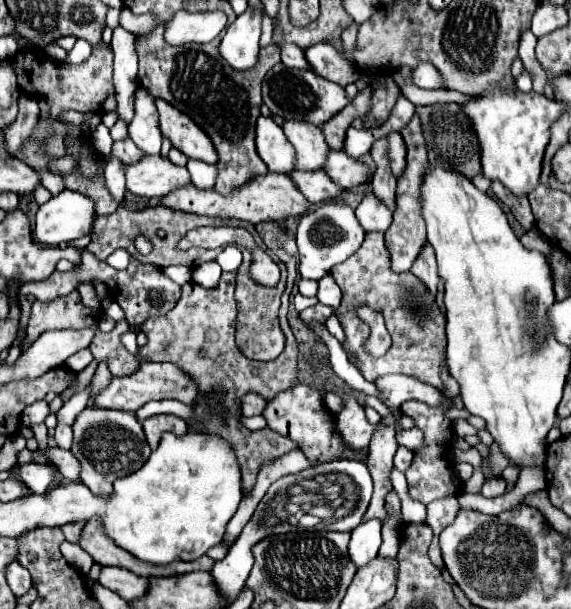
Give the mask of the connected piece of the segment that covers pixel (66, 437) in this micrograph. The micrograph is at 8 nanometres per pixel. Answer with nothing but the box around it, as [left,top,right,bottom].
[54,423,72,449]

